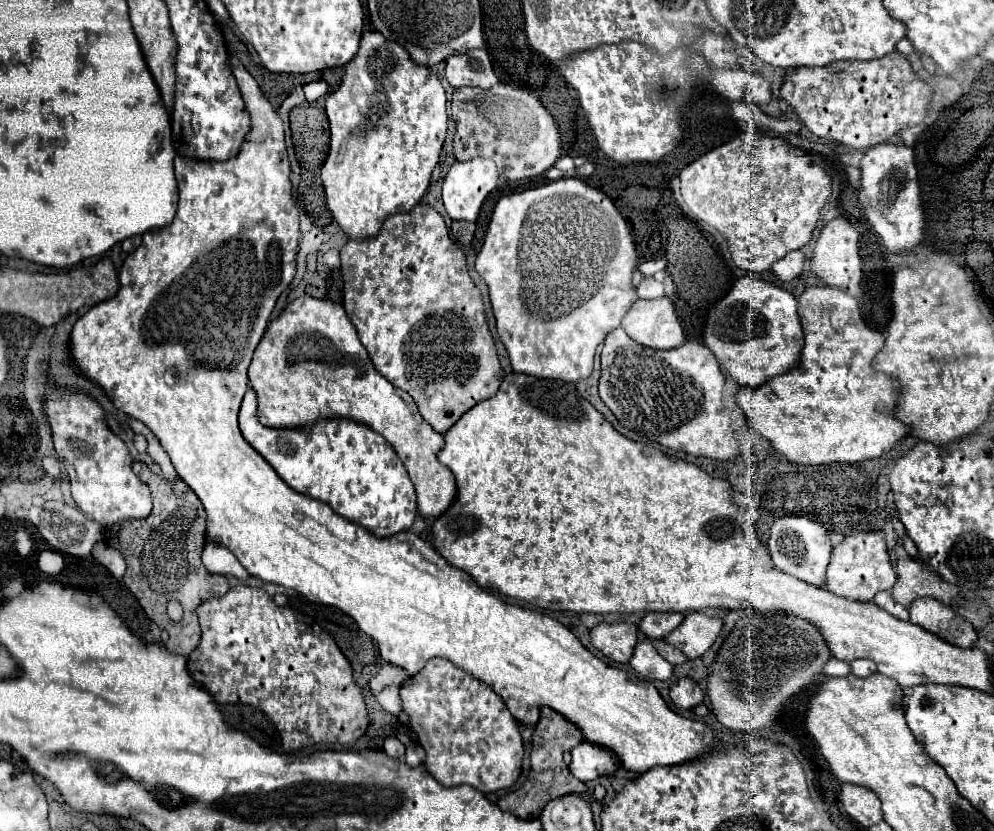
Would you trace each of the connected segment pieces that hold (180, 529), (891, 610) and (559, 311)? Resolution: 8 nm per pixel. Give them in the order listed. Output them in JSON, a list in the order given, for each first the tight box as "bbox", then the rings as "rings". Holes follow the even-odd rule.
[{"bbox":[105,461,229,657],"rings":[[[135,461],[133,473],[147,483],[153,497],[153,511],[141,521],[123,521],[105,529],[107,545],[119,549],[125,555],[127,571],[123,583],[137,597],[151,621],[155,621],[171,637],[167,649],[189,657],[199,645],[199,621],[197,607],[215,595],[223,595],[229,589],[225,575],[213,575],[201,563],[201,551],[205,545],[205,509],[197,495],[183,481],[167,481],[155,475],[145,463]],[[175,599],[183,605],[183,619],[171,621],[167,615],[167,603]]]},{"bbox":[871,591,909,621],"rings":[[[889,591],[877,593],[877,595],[871,599],[871,603],[877,605],[877,607],[881,607],[883,611],[887,611],[889,615],[893,615],[893,617],[897,617],[897,619],[901,619],[901,621],[909,621],[909,613],[905,611],[903,605],[899,605],[899,603],[893,599],[893,595],[891,595]]]},{"bbox":[475,181,639,383],"rings":[[[557,181],[521,193],[511,193],[497,201],[483,247],[475,259],[475,269],[489,287],[499,339],[509,353],[513,371],[541,379],[577,383],[591,375],[597,345],[603,343],[609,331],[619,327],[629,307],[639,299],[637,289],[631,283],[633,271],[637,269],[637,251],[629,225],[605,193],[605,209],[609,209],[613,229],[617,229],[617,257],[613,257],[613,265],[609,265],[609,273],[605,273],[605,285],[601,285],[601,289],[581,305],[581,309],[573,309],[573,313],[565,313],[565,305],[561,305],[561,301],[553,301],[553,289],[521,289],[521,273],[517,273],[521,221],[525,221],[525,213],[529,213],[545,193],[557,193]]]}]

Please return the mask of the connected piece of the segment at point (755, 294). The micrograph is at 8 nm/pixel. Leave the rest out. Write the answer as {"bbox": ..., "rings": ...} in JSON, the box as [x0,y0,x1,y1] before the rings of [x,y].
{"bbox":[701,275,803,387],"rings":[[[745,275],[709,309],[701,339],[735,383],[741,387],[759,387],[797,363],[803,347],[797,301],[789,291],[755,275]]]}

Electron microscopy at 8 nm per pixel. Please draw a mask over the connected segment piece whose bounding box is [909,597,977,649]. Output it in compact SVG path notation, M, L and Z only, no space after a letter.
M929 597L917 599L909 607L909 613L911 613L913 625L919 625L933 635L937 633L937 637L941 637L943 641L955 647L967 649L977 639L977 633L967 619L963 619L953 609L945 607L935 599L929 599Z

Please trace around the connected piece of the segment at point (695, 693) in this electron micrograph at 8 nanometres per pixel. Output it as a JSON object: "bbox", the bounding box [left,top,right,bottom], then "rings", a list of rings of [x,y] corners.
{"bbox":[671,679,703,709],"rings":[[[679,679],[671,687],[671,699],[681,709],[693,709],[703,703],[703,691],[693,679]]]}

